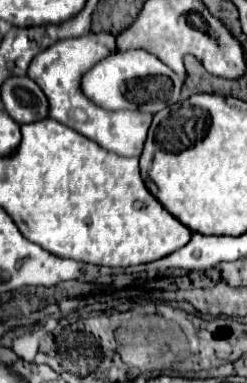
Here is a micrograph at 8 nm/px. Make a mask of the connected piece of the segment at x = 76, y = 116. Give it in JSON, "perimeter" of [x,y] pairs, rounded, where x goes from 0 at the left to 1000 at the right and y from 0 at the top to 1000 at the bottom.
{"perimeter":[[[352,86],[344,97],[231,107],[126,159],[109,196],[190,248],[198,300],[215,311],[247,316],[255,326],[279,326],[287,337],[312,337],[328,352],[360,363],[385,363],[409,384],[441,394],[490,399],[498,410],[563,410],[619,300],[538,290],[409,290],[320,232],[328,196],[352,191],[393,164],[393,154],[409,159],[457,133],[466,133],[466,97],[449,86]]]}

